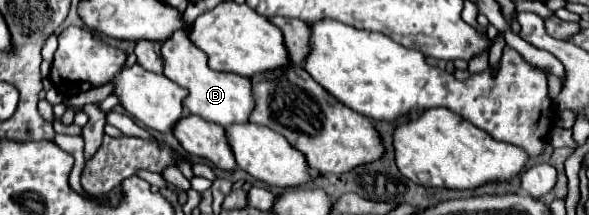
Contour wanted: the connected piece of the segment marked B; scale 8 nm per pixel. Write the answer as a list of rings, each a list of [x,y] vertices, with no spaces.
[[[177,31],[169,41],[163,43],[161,55],[165,61],[165,75],[175,81],[181,87],[187,87],[189,97],[185,99],[185,107],[189,113],[199,115],[207,121],[219,123],[223,127],[235,125],[235,123],[249,123],[249,117],[255,109],[255,97],[253,97],[253,85],[247,77],[237,77],[235,73],[217,73],[209,69],[209,61],[201,49],[197,49],[185,31]]]

